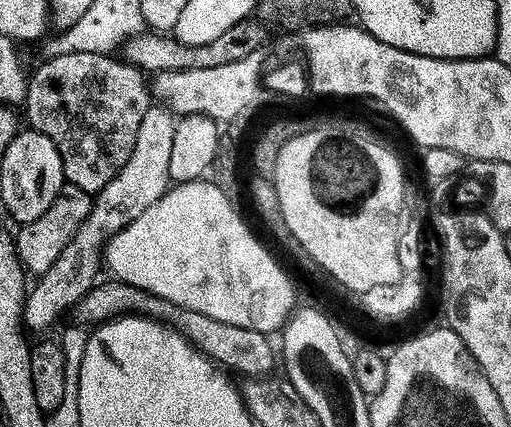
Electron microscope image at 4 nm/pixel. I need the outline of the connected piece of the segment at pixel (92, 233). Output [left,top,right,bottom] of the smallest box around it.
[21,103,177,334]

